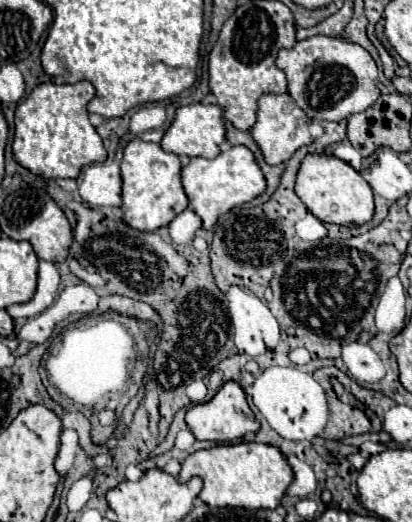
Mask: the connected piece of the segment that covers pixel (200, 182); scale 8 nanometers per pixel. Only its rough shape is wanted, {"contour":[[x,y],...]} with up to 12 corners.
{"contour":[[238,145],[182,167],[188,207],[210,229],[266,179]]}

